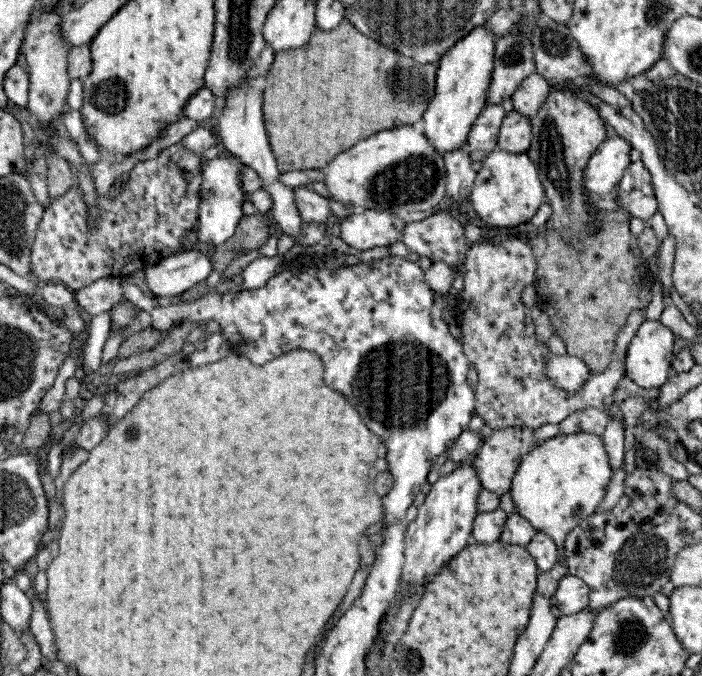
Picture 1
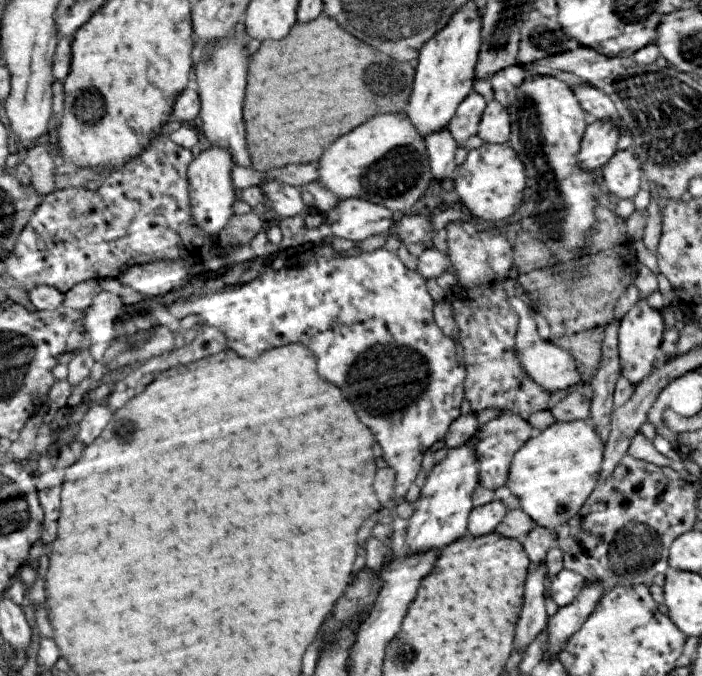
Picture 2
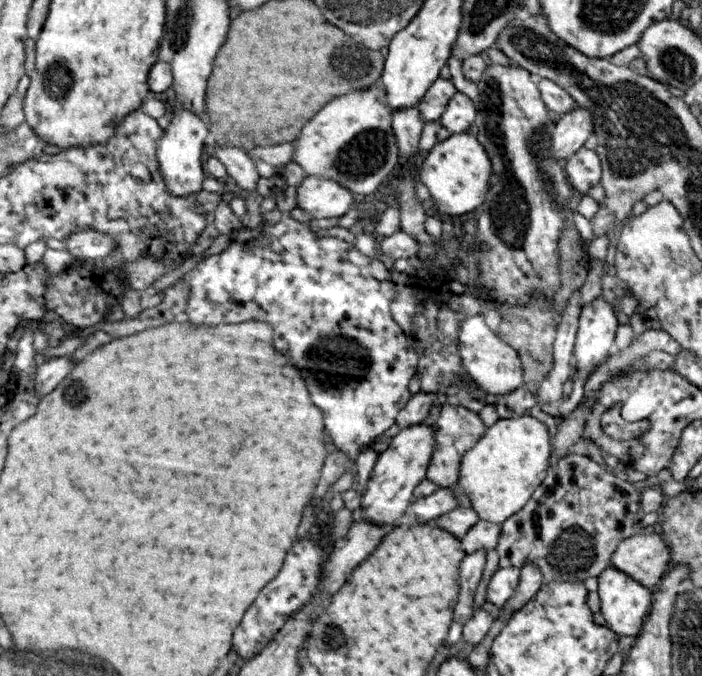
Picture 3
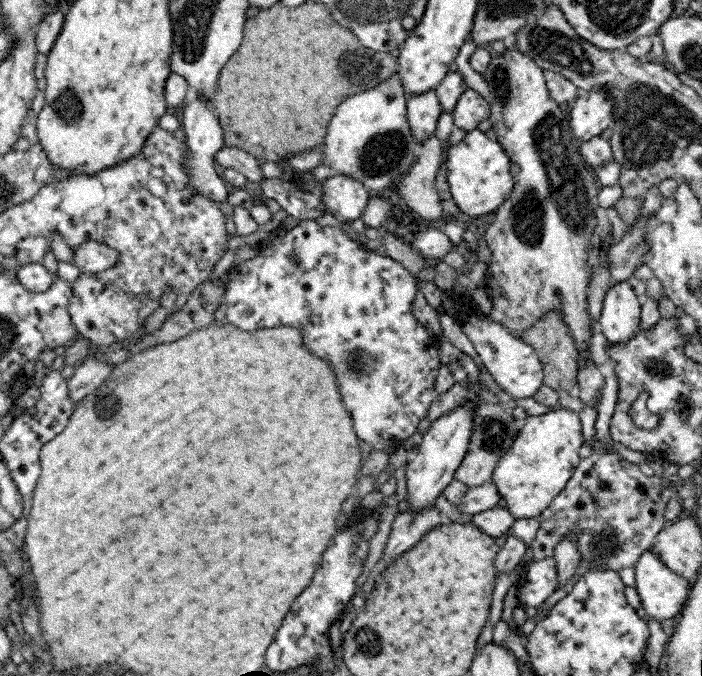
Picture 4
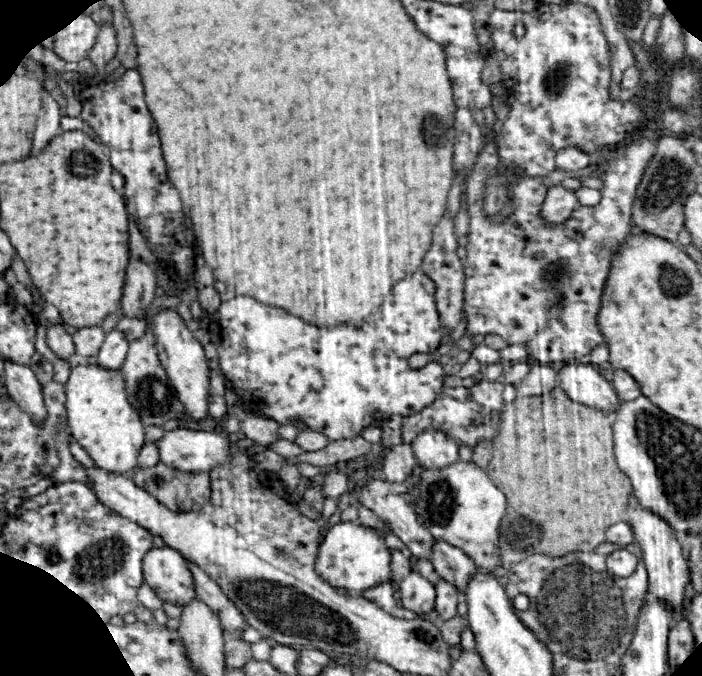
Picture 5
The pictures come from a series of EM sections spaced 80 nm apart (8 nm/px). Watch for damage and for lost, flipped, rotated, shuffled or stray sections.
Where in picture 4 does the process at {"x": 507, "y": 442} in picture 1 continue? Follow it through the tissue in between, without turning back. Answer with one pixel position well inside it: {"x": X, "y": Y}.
{"x": 494, "y": 431}

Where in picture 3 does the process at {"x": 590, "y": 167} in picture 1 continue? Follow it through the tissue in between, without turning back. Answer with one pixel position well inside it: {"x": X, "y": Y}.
{"x": 573, "y": 129}

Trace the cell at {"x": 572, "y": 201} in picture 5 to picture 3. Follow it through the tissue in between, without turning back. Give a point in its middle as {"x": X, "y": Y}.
{"x": 82, "y": 246}

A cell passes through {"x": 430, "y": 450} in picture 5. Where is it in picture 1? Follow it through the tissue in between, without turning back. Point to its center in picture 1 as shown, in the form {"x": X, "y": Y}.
{"x": 365, "y": 230}

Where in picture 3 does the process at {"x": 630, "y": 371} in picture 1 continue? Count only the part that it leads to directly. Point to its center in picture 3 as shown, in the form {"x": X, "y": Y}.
{"x": 597, "y": 326}

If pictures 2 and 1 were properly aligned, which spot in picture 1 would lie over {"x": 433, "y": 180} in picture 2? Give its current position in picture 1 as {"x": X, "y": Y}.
{"x": 450, "y": 187}

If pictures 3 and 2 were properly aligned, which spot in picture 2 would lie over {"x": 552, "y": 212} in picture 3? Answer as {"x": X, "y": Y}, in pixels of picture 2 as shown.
{"x": 593, "y": 212}

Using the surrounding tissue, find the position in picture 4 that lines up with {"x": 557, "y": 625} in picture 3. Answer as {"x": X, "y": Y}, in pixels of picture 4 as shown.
{"x": 591, "y": 619}

